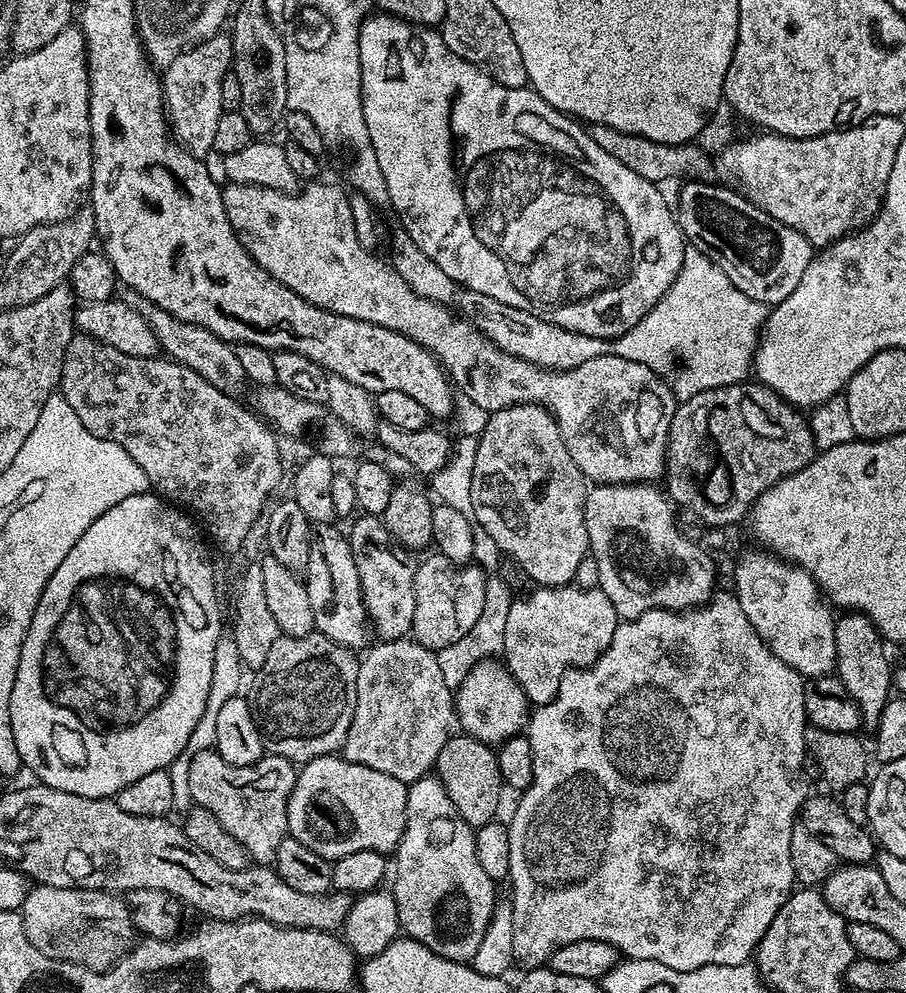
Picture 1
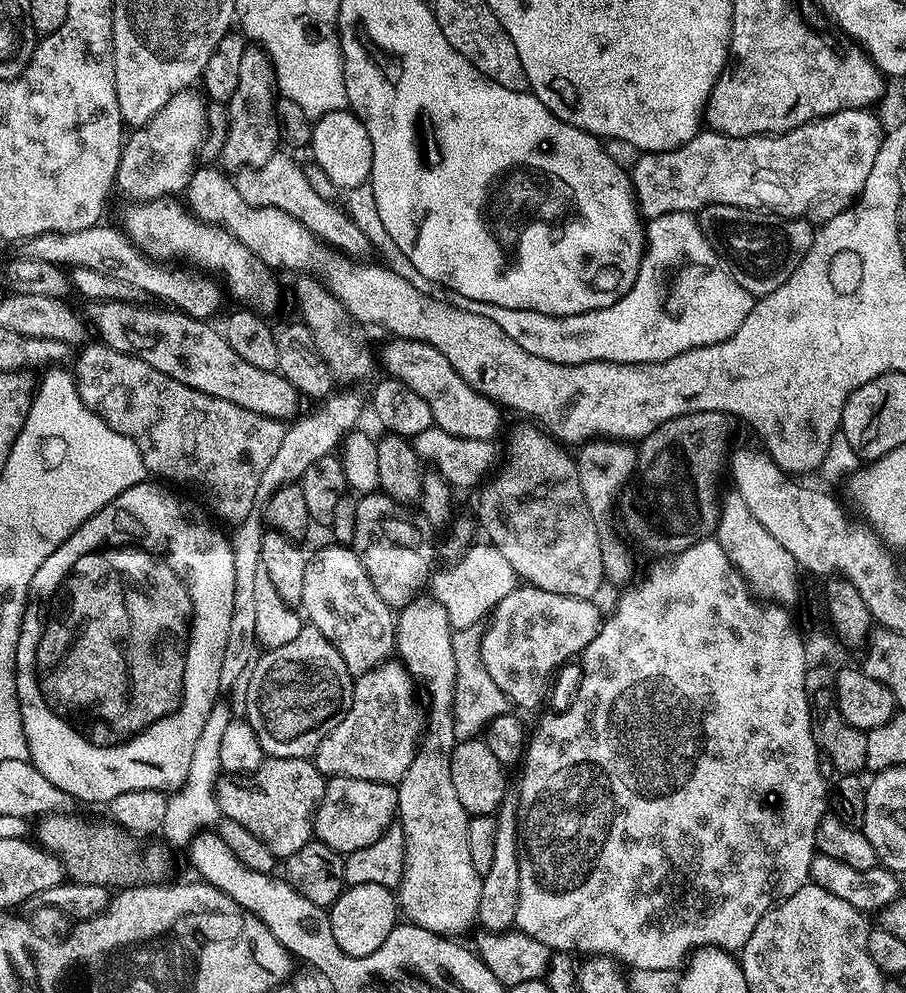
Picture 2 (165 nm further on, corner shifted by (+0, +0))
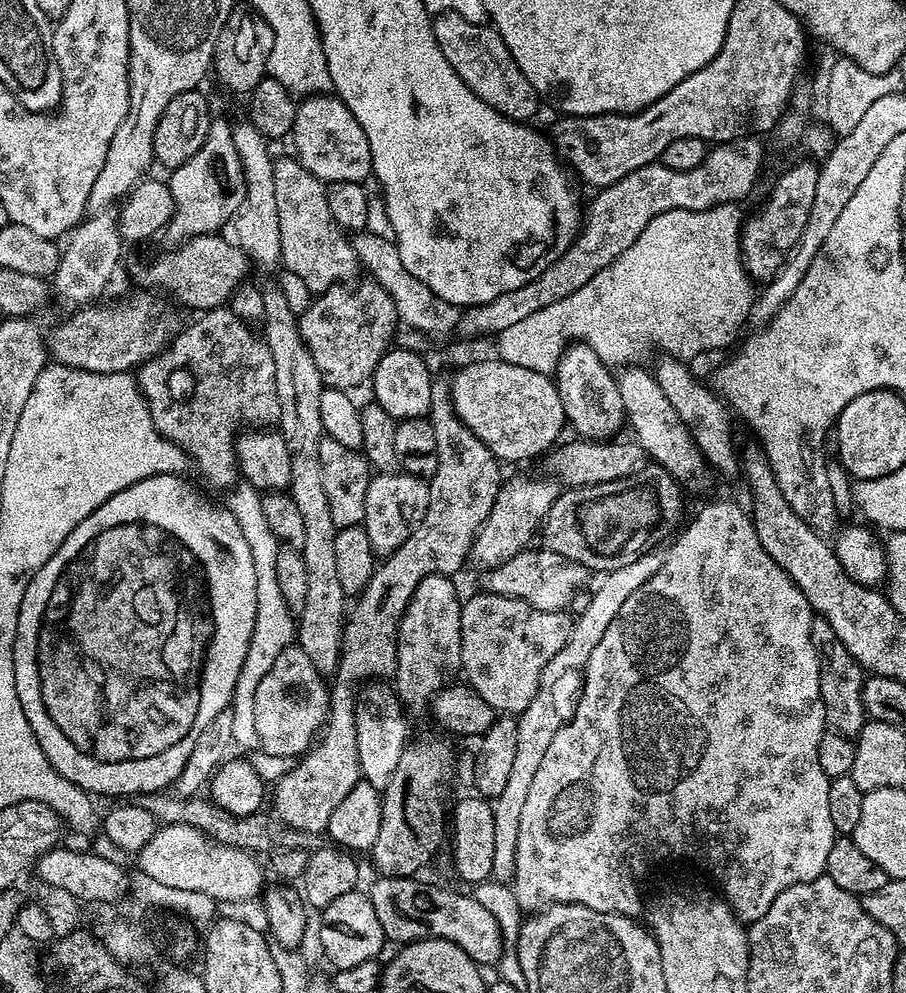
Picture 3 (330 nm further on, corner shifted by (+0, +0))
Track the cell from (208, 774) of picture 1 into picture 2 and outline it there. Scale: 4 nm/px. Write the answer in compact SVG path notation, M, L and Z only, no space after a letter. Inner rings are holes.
M272 764L272 768L264 772L264 776L253 772L243 782L232 778L219 779L216 784L216 798L223 819L246 826L246 830L266 841L273 857L287 858L302 850L302 846L313 839L317 804L324 786L325 781L318 769L308 772L308 767L292 768L292 772L288 772L288 768L284 768L284 772L276 772L276 764ZM272 776L284 776L284 784L280 784L280 780L272 780ZM244 782L245 784L240 784ZM284 792L288 792L288 796L284 796Z

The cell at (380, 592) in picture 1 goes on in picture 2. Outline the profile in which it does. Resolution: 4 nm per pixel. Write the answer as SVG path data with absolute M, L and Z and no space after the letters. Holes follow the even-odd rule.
M382 491L369 492L357 499L354 551L370 582L374 582L378 598L382 598L382 602L386 602L393 610L405 608L411 600L415 600L424 578L426 580L429 577L428 570L434 558L432 532L433 527L423 513L413 510L409 505L399 504Z

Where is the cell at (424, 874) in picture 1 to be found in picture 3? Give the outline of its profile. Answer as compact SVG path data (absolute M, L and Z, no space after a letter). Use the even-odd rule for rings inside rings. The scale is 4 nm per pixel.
M446 576L423 577L414 590L410 602L402 615L401 626L397 634L397 670L394 675L394 687L405 709L429 707L430 701L441 688L455 681L461 675L460 655L462 654L462 630L460 629L460 610L462 596L456 593L453 581Z

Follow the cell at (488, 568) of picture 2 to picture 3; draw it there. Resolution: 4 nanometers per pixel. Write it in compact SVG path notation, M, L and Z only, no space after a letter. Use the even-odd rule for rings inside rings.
M527 548L496 568L489 569L483 587L497 596L516 597L538 610L547 612L565 611L573 597L583 588L590 577L589 569L574 563L567 556L559 555L545 548Z

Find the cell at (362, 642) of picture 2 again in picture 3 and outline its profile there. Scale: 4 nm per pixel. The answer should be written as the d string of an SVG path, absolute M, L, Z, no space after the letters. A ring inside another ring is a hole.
M368 682L359 689L355 701L358 762L360 775L370 786L383 790L398 770L398 758L409 743L408 720L395 687L384 682Z

